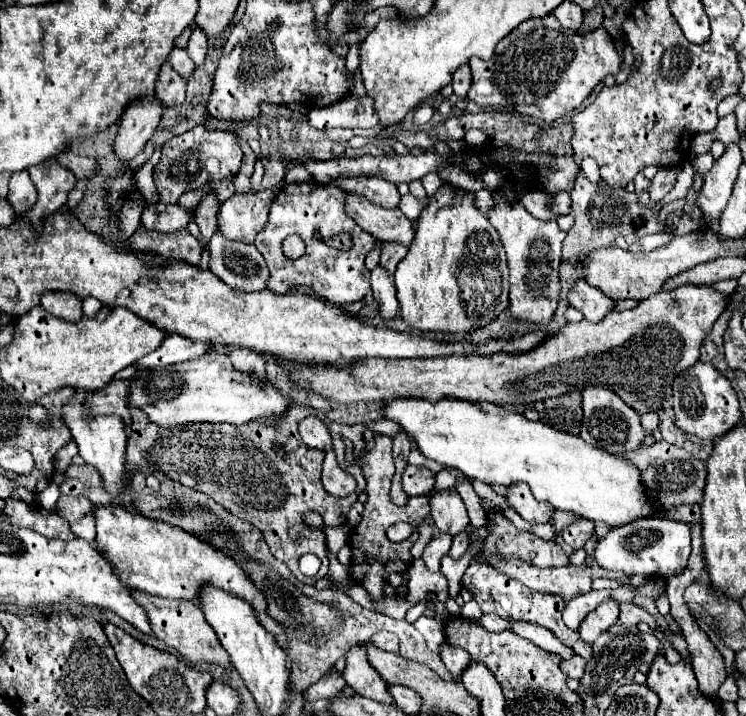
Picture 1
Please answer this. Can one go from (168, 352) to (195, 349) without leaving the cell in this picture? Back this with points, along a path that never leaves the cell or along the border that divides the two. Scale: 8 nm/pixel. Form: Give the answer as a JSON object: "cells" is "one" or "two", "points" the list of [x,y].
{"cells":"one","points":[[181,352]]}

